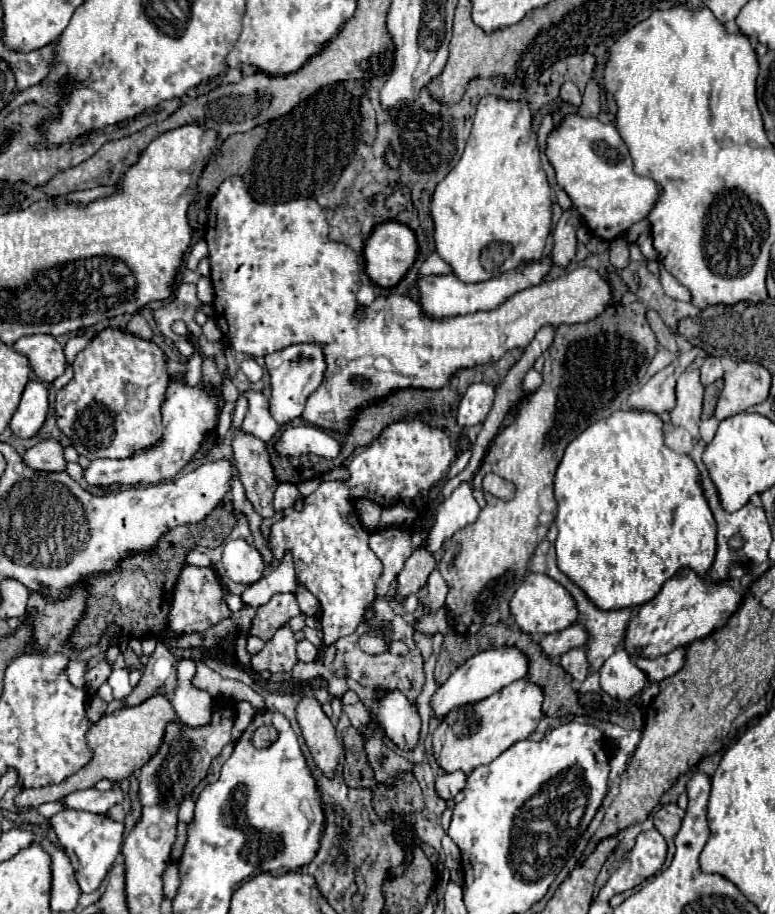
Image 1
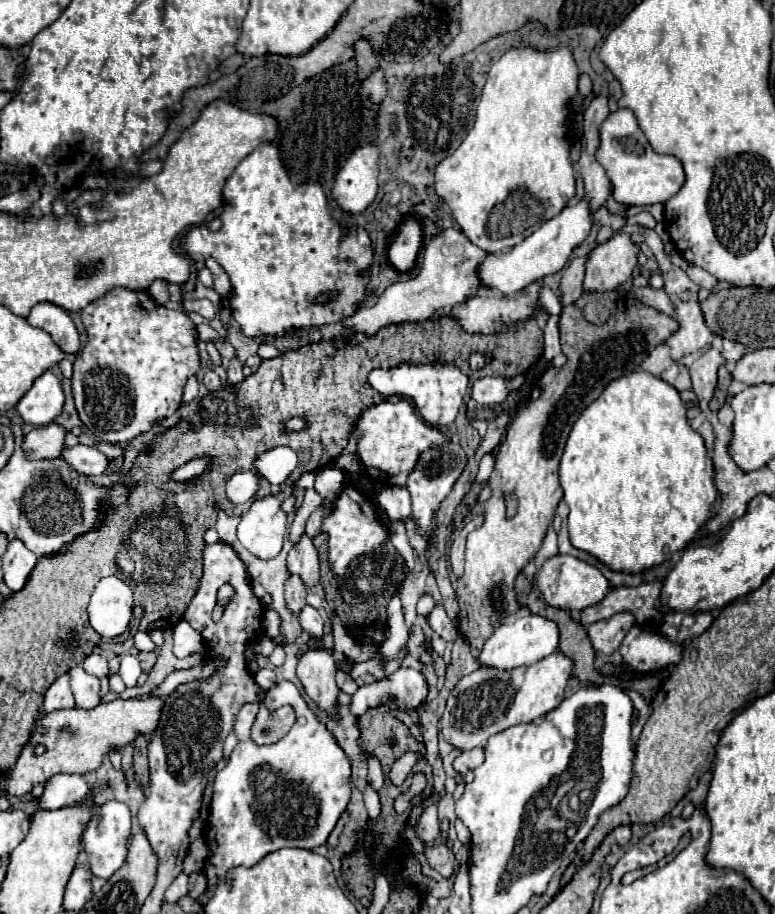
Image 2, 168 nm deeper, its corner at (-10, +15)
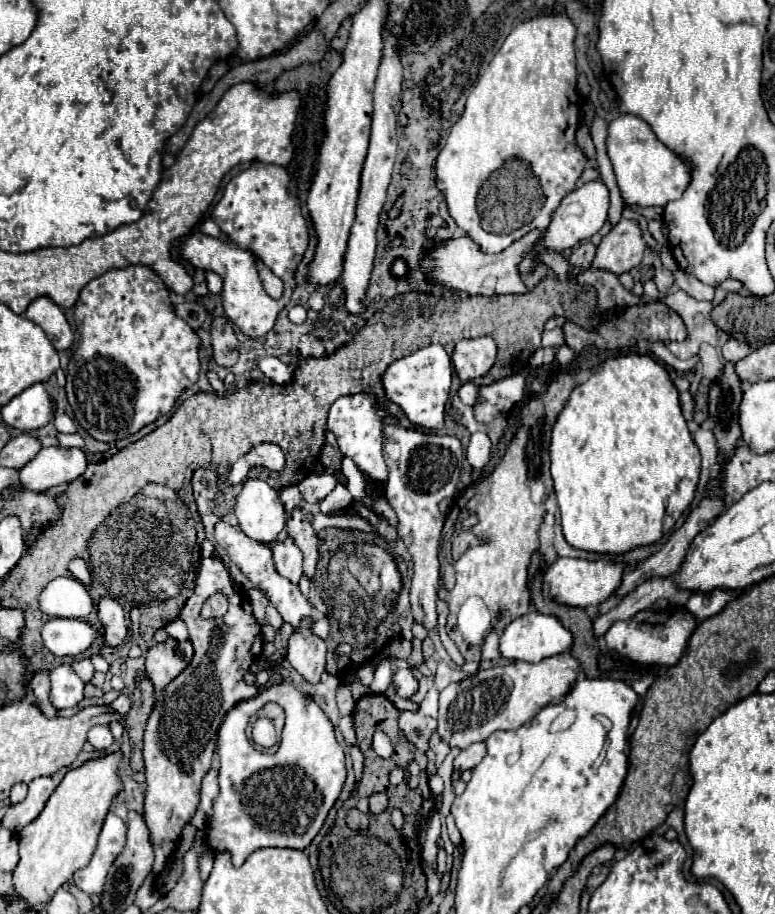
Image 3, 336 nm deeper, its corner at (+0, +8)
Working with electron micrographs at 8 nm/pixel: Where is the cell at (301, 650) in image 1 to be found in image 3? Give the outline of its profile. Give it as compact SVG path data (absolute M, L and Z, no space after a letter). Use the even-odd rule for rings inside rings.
M219 520L215 524L215 540L219 546L225 548L225 552L229 554L229 558L233 560L235 566L239 566L239 570L257 586L265 592L267 600L279 610L279 614L283 616L285 622L289 622L293 628L299 626L303 616L311 614L311 604L307 602L307 598L301 594L299 584L293 584L289 580L285 580L275 568L273 568L273 552L269 548L269 544L261 544L257 540L249 540L249 536L245 536L239 526L233 526L225 520Z

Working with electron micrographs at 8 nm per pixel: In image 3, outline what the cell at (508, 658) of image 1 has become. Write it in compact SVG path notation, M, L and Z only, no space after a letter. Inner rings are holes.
M537 610L515 618L501 634L501 656L511 660L525 660L525 662L541 662L543 658L557 656L565 650L569 650L573 644L573 634L561 624L557 616L547 616Z

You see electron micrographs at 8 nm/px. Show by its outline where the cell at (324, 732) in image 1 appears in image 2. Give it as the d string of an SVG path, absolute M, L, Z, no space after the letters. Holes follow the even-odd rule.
M321 649L307 651L297 665L297 677L303 683L307 695L317 703L319 709L337 717L337 695L339 687L335 683L335 661L331 653Z

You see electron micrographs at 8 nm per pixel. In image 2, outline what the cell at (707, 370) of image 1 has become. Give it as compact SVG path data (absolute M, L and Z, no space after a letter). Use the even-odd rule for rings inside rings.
M725 339L723 341L723 351L721 351L721 355L723 355L723 359L729 363L729 361L739 361L743 355L745 355L745 347L741 345L741 343L735 343L735 341L729 341L729 339Z

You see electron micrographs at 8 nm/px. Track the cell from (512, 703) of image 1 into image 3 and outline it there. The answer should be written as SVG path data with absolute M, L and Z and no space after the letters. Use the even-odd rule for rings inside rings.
M571 652L545 658L537 664L513 662L509 666L493 666L477 674L449 684L439 696L439 728L437 734L451 748L469 748L473 742L487 740L497 730L513 730L529 722L547 704L559 704L579 676L579 660Z

